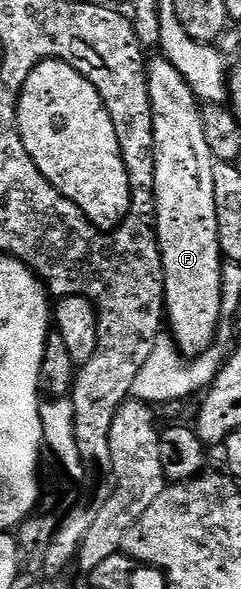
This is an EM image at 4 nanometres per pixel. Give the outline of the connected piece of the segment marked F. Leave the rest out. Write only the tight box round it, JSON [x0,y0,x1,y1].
[147,56,225,360]

